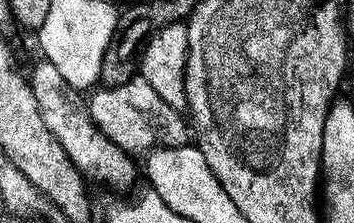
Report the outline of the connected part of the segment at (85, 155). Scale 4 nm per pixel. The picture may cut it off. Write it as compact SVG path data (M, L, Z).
M38 58L28 68L28 79L32 94L36 94L36 106L40 106L40 115L44 118L44 126L52 130L56 142L64 146L64 154L72 158L74 165L81 170L89 181L103 180L110 188L130 188L134 179L140 176L140 168L134 165L135 157L116 146L103 132L99 132L90 116L90 110L83 93L68 84L67 79L59 73L52 62Z

